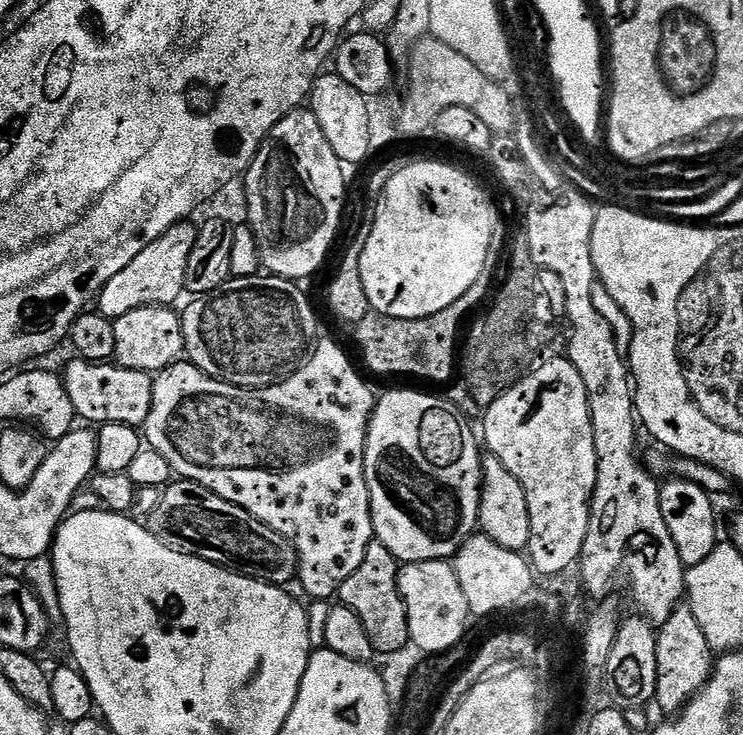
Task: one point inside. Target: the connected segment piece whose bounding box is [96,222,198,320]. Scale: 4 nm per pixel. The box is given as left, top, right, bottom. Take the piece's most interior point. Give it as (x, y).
(156, 278)

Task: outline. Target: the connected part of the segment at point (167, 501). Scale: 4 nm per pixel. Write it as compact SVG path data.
M177 479L161 491L154 514L146 517L146 527L162 546L220 564L243 576L281 586L297 579L300 560L288 537L270 530L270 526L258 522L234 502L226 502L226 498L192 480Z

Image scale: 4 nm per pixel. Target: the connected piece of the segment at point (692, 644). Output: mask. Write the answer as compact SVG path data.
M675 608L669 620L658 628L656 657L658 678L655 707L660 707L664 712L672 712L668 714L679 714L684 711L688 701L703 690L714 667L714 650L706 642L706 634L702 634L702 626L698 626L698 618L694 618L691 608Z

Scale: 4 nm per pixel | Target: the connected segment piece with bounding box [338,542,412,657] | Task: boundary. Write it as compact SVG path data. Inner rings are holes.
M378 542L366 546L366 558L362 558L362 566L342 582L338 593L339 603L345 604L354 614L358 614L366 635L370 638L370 646L377 657L394 654L406 647L412 638L408 625L408 611L400 593L401 565Z

